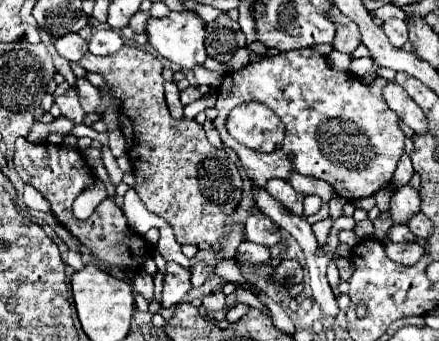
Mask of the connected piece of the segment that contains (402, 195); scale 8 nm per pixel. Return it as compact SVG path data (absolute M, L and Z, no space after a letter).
M409 185L395 189L393 197L391 197L393 223L409 223L417 213L421 213L419 193Z

